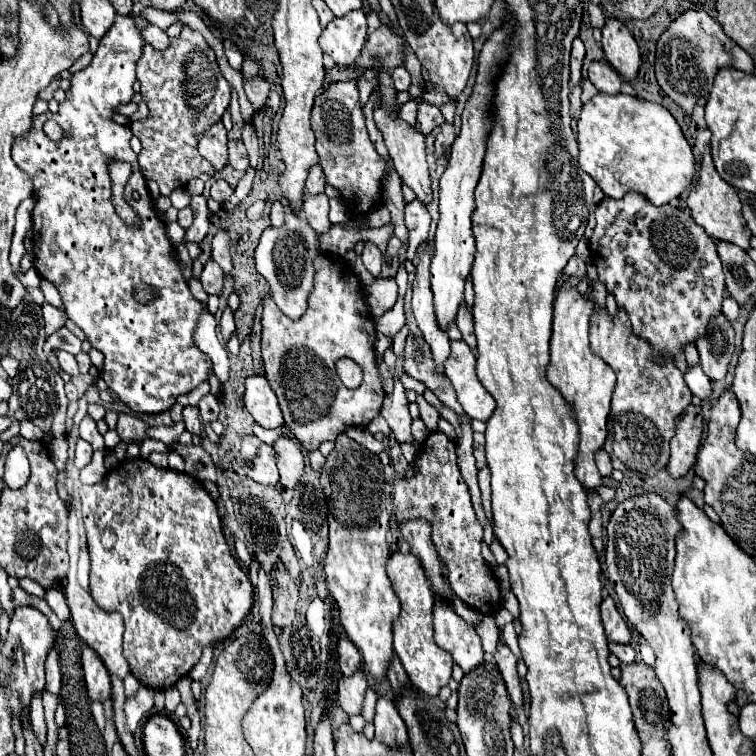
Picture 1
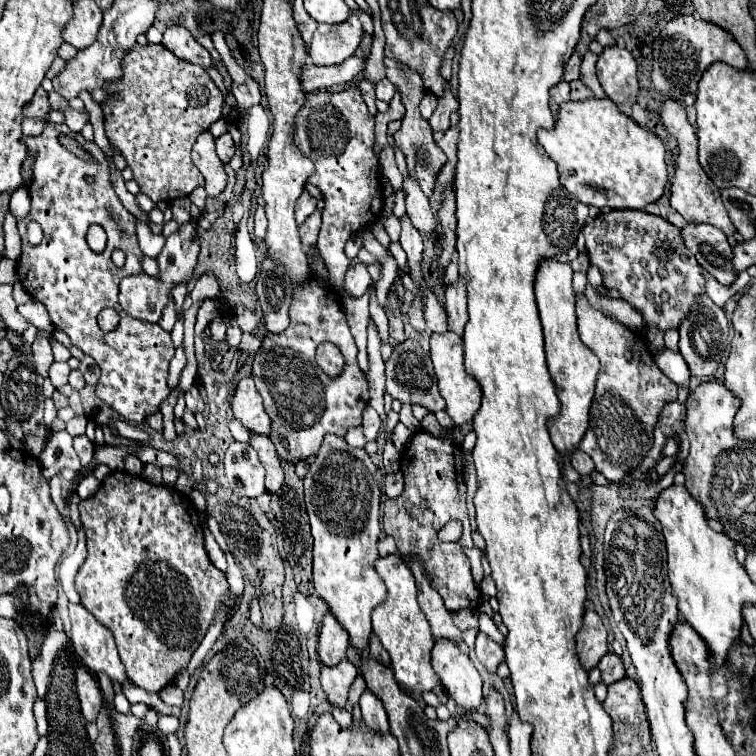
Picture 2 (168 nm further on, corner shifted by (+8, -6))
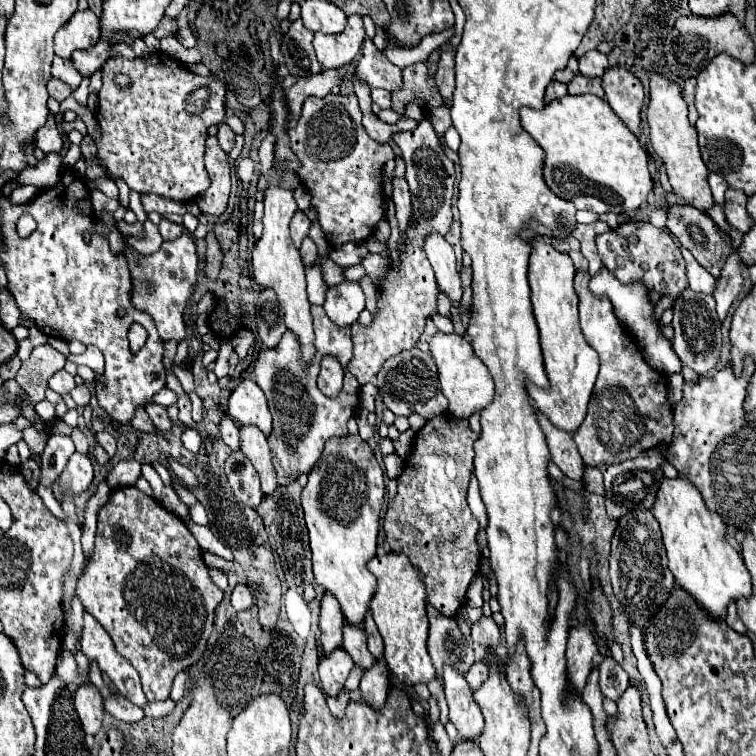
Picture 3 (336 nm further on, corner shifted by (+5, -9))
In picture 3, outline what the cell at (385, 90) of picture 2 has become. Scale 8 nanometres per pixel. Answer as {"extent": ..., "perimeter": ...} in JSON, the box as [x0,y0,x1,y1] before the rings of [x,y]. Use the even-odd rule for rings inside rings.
{"extent":[370,89,390,109],"perimeter":[[[372,89],[370,97],[372,97],[372,103],[376,103],[380,109],[390,109],[390,91],[386,91],[386,89]]]}

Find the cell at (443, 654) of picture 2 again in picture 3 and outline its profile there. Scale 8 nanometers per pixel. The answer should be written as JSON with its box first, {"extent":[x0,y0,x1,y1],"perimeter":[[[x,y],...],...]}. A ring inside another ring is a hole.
{"extent":[444,665,482,741],"perimeter":[[[448,665],[444,669],[444,691],[450,709],[450,723],[454,723],[464,741],[478,739],[482,733],[482,713],[478,713],[478,705],[474,705],[464,675],[454,673]]]}

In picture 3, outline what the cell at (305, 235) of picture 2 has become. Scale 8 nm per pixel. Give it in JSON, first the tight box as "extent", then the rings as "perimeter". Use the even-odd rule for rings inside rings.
{"extent":[300,237,318,267],"perimeter":[[[306,237],[304,241],[302,241],[302,247],[300,247],[300,257],[302,257],[302,263],[306,265],[306,267],[312,267],[312,265],[316,265],[318,263],[318,249],[316,249],[316,245],[314,245],[314,241],[310,239],[310,237]]]}

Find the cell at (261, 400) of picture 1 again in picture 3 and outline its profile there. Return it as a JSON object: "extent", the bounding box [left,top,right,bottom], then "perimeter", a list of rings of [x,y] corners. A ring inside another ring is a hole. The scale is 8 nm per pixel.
{"extent":[228,379,272,437],"perimeter":[[[244,379],[236,385],[232,395],[228,397],[228,413],[240,425],[258,427],[266,437],[272,431],[272,415],[268,411],[268,401],[262,389],[252,379]]]}

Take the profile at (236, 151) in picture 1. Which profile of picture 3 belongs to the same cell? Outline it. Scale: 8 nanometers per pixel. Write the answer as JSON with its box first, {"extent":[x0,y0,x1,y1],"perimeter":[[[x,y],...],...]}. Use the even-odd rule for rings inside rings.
{"extent":[218,123,234,153],"perimeter":[[[220,123],[218,125],[218,141],[220,141],[220,147],[228,153],[232,147],[234,147],[234,131],[226,125],[226,123]]]}

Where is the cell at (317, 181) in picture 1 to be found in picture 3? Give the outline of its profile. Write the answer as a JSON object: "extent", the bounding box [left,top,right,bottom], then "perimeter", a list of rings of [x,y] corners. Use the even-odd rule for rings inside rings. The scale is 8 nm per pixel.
{"extent":[290,211,310,247],"perimeter":[[[296,211],[296,215],[290,221],[290,237],[296,247],[300,247],[302,239],[308,235],[308,229],[310,229],[310,219],[302,211]]]}

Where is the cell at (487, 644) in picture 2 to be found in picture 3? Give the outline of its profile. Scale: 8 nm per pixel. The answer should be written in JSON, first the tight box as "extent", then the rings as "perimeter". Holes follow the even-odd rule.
{"extent":[472,617,500,645],"perimeter":[[[480,617],[472,625],[472,639],[482,645],[498,645],[500,643],[500,627],[494,623],[492,617]]]}

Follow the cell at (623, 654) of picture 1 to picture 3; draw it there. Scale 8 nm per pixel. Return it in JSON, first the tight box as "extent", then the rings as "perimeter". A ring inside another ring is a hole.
{"extent":[598,655,630,701],"perimeter":[[[610,655],[604,657],[604,661],[598,665],[598,669],[600,669],[600,691],[602,691],[602,695],[612,699],[612,701],[618,701],[620,695],[630,685],[626,671]]]}

